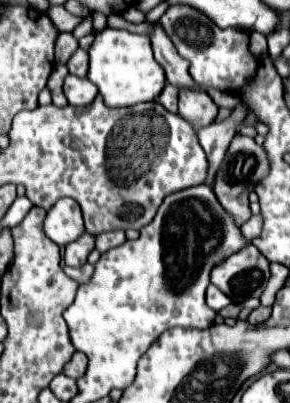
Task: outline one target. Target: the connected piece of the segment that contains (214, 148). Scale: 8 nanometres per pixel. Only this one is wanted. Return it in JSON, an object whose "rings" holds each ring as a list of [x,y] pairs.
{"rings":[[[238,104],[238,108],[234,110],[234,114],[224,120],[224,122],[214,122],[214,124],[208,124],[206,128],[200,128],[198,130],[198,140],[200,140],[200,146],[204,148],[206,156],[208,156],[208,176],[204,180],[206,186],[212,186],[214,182],[214,176],[228,152],[228,146],[234,138],[234,132],[236,132],[236,124],[242,122],[244,114],[246,114],[246,104]]]}

